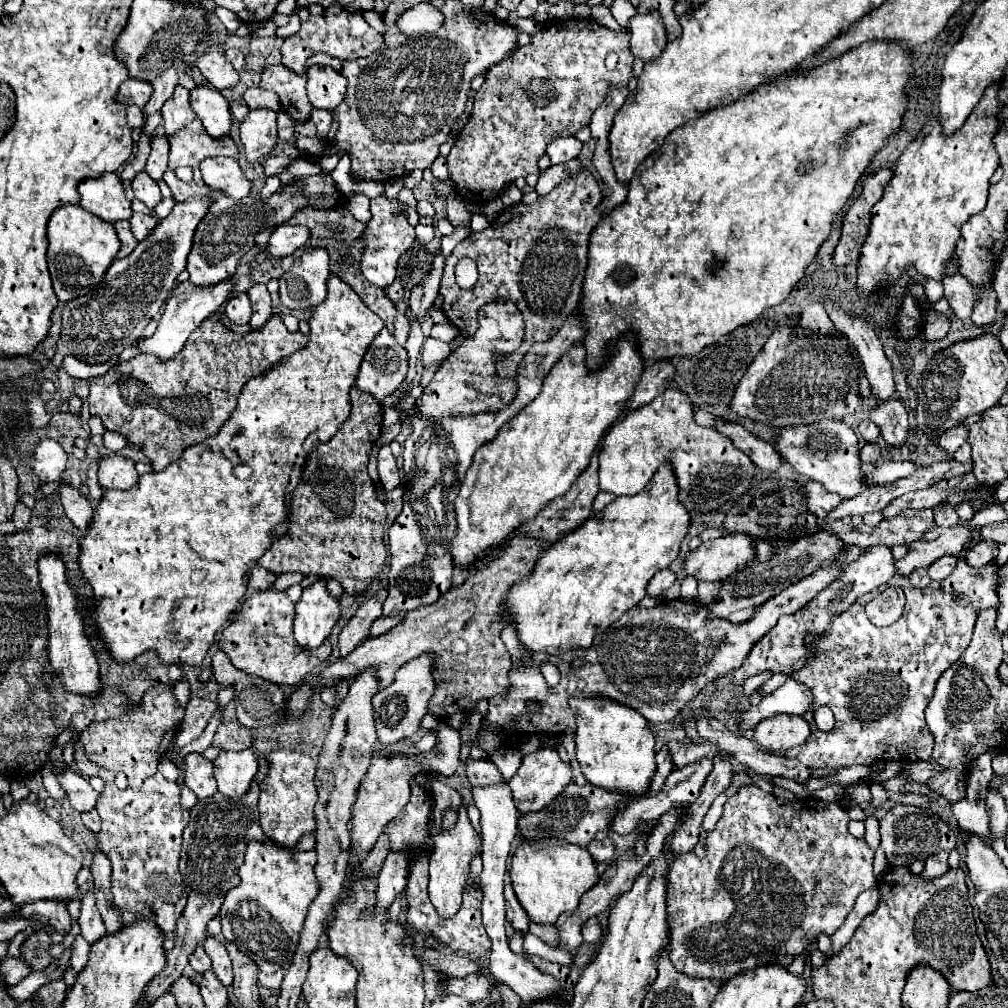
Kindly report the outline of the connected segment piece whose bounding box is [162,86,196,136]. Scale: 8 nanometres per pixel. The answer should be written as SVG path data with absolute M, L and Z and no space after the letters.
M176 86L172 98L164 104L162 108L162 118L164 118L164 128L166 128L166 136L172 136L174 132L178 132L184 124L188 124L190 120L194 120L194 112L190 110L188 104L188 90L184 86Z

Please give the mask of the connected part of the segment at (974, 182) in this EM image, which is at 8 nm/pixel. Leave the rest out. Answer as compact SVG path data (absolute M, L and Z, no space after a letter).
M998 84L988 86L982 100L976 104L976 108L966 118L964 126L954 136L944 136L940 122L932 120L928 122L914 144L910 144L904 154L898 158L894 166L894 176L890 184L886 186L886 192L882 200L872 208L872 224L868 238L862 246L862 256L858 262L858 292L866 298L870 306L878 306L888 296L888 290L902 278L902 274L908 272L908 266L914 266L916 272L928 280L942 280L946 276L946 264L952 260L954 244L960 236L962 224L982 208L986 208L988 198L988 186L994 170L998 168L1000 160L994 150L992 138L998 130L998 100L996 100Z

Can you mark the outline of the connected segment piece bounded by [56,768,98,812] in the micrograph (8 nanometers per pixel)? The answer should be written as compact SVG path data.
M70 768L62 770L60 774L56 774L56 778L58 778L58 784L66 790L70 804L78 812L86 812L86 810L92 810L96 806L98 794L92 790L92 786L88 784L86 778L82 778L80 774L76 774Z

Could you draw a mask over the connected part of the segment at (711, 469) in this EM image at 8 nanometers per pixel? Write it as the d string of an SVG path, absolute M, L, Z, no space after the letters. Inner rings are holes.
M668 388L650 404L622 416L602 438L598 460L600 490L614 496L634 496L642 492L658 466L670 460L674 470L679 470L676 475L680 500L692 512L692 522L696 522L698 512L718 510L730 498L746 492L756 478L756 466L742 450L732 446L730 438L714 428L698 426L692 420L692 402L676 388Z

